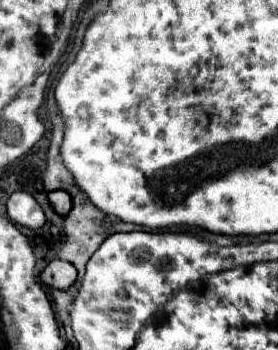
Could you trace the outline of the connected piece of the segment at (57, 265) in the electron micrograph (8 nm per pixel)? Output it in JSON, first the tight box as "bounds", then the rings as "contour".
{"bounds":[41,259,77,289],"contour":[[[61,259],[51,261],[41,273],[41,281],[53,289],[69,289],[75,283],[75,279],[77,279],[77,269],[69,261]]]}

